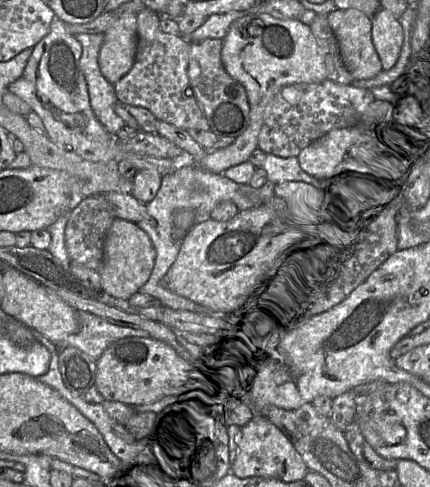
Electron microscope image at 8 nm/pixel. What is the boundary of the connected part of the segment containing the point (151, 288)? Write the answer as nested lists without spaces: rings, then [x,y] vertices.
[[[196,164],[193,166],[181,166],[173,173],[163,176],[156,195],[145,204],[146,218],[136,223],[147,234],[155,249],[152,272],[139,292],[158,299],[161,305],[176,311],[184,310],[202,315],[208,315],[208,313],[213,312],[187,298],[174,294],[162,286],[162,280],[176,260],[182,242],[182,240],[177,240],[174,237],[174,214],[179,209],[193,210],[196,214],[196,224],[198,224],[210,219],[212,210],[224,201],[233,202],[237,206],[238,211],[259,207],[262,205],[262,201],[269,200],[275,196],[274,186],[275,184],[269,181],[261,188],[254,188],[249,184],[236,183],[223,174],[209,172]]]

